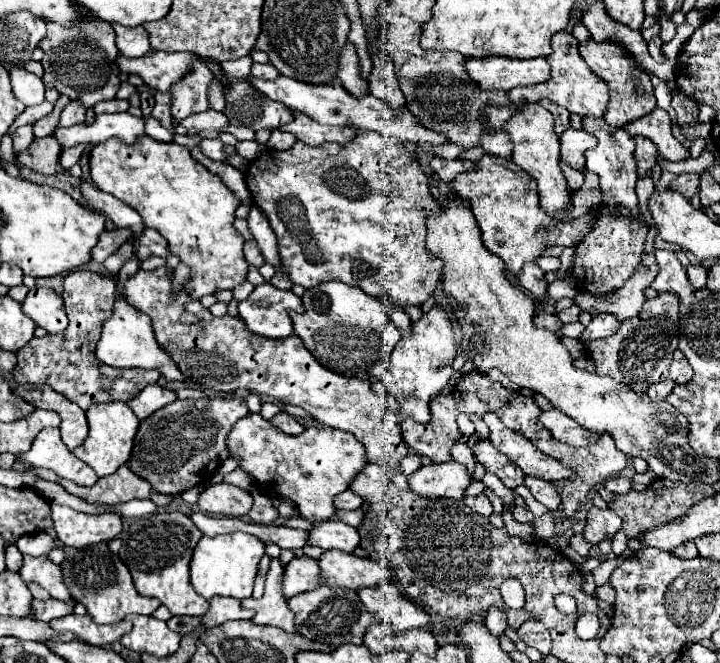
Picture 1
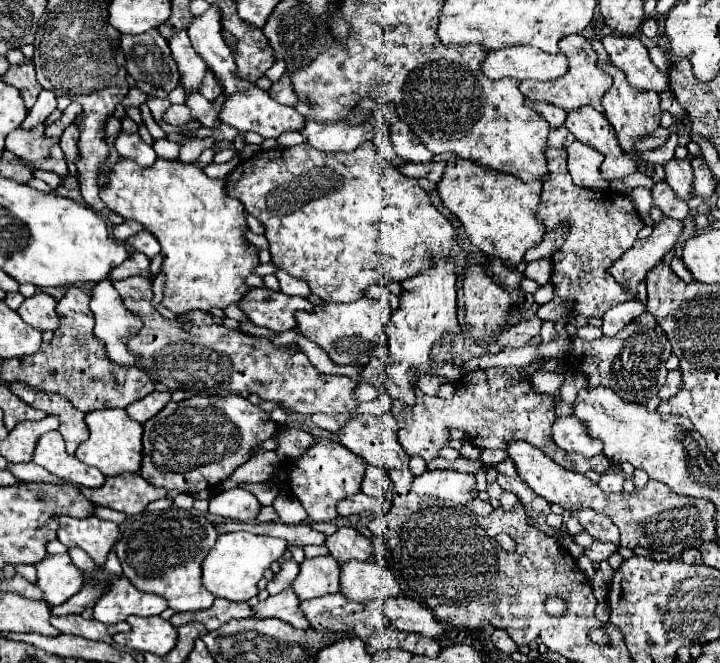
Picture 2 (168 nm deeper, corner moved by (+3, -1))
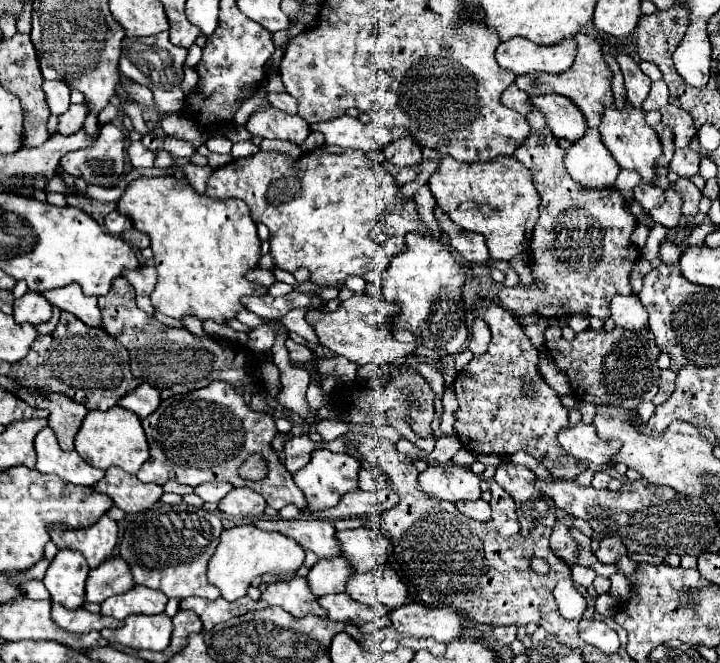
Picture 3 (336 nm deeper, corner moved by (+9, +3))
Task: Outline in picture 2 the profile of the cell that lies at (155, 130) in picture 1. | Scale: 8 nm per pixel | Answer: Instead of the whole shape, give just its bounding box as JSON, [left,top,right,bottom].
[153,140,179,160]

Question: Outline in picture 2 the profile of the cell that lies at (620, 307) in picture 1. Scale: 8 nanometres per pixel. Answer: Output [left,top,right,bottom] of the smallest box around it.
[613,216,683,290]

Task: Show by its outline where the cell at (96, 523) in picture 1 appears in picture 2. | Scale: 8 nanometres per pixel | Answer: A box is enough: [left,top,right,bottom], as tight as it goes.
[57,516,119,566]

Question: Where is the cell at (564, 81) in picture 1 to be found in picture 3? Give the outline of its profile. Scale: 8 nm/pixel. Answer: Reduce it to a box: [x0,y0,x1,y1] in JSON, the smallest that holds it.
[515,34,613,128]

